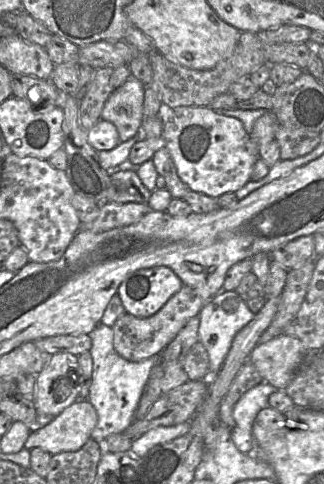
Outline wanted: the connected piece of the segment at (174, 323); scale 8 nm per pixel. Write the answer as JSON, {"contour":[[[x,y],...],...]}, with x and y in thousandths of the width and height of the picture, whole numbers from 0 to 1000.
{"contour":[[[568,589],[475,651],[454,657],[417,655],[404,649],[370,653],[349,680],[349,715],[383,742],[407,748],[441,746],[466,738],[491,738],[512,715],[552,690],[577,665],[614,653],[642,620],[627,618],[602,595]]]}

